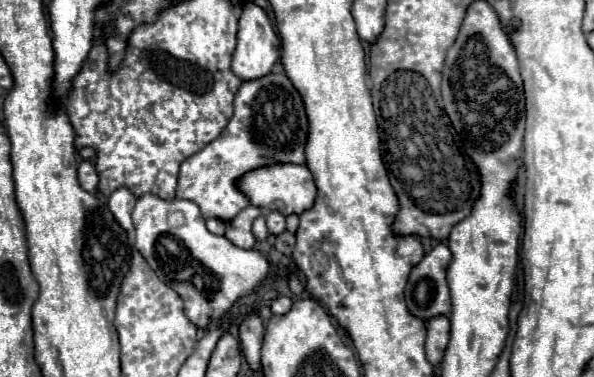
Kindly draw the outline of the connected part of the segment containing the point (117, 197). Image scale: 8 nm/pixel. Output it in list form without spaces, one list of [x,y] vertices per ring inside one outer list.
[[[119,188],[117,192],[113,192],[109,196],[109,210],[113,212],[119,226],[129,234],[133,234],[133,230],[135,230],[133,220],[131,220],[131,212],[135,208],[135,202],[137,202],[137,198],[127,188]]]

